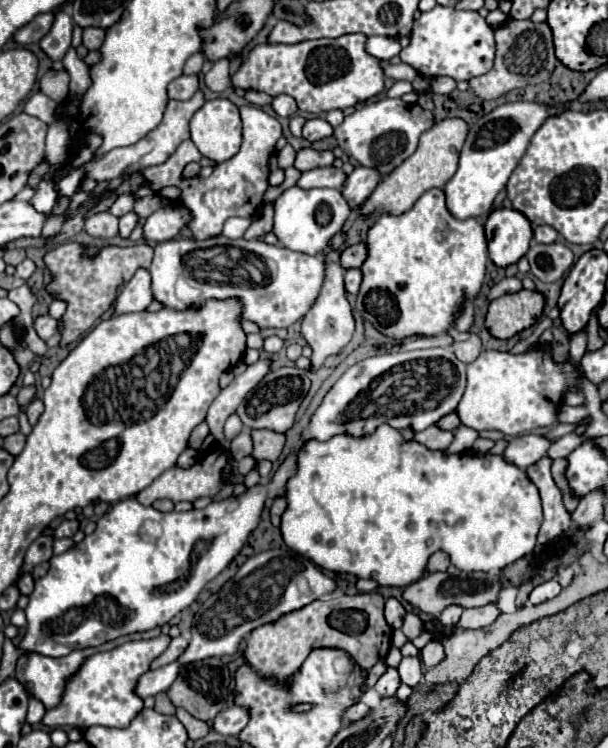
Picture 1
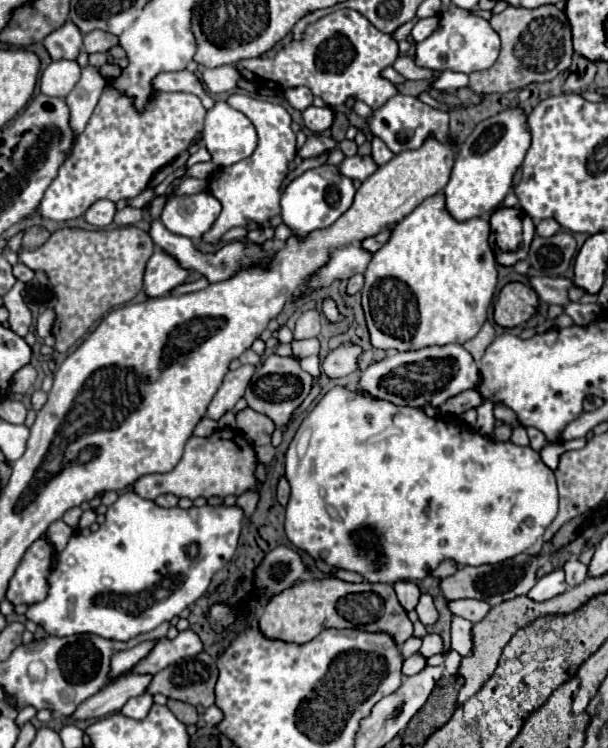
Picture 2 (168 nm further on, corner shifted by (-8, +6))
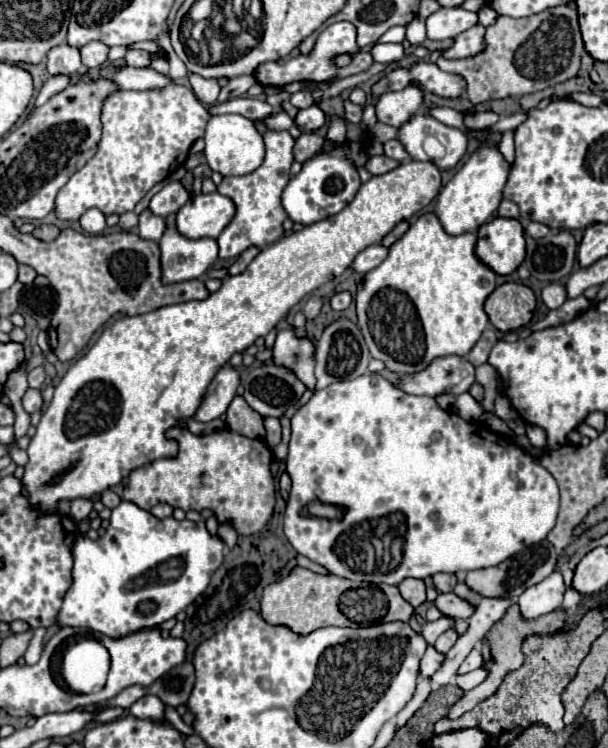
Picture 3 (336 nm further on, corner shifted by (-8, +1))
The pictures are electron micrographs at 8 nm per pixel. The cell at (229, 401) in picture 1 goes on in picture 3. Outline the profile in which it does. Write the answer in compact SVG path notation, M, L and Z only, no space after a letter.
M225 365L217 371L217 375L213 377L213 381L209 383L203 401L199 405L199 409L195 411L193 419L197 421L213 421L217 417L221 417L225 413L225 409L229 407L229 401L235 397L239 387L239 373Z

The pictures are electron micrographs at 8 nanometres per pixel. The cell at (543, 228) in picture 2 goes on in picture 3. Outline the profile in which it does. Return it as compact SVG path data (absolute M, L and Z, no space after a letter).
M531 221L527 227L525 227L525 235L533 237L533 239L541 239L549 233L549 227L543 225L543 223L537 223L537 221Z

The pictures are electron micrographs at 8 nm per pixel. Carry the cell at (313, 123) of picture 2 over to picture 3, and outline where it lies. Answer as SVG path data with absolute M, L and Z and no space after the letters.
M317 105L301 109L295 117L295 125L299 125L303 131L317 131L323 123L325 123L325 113Z

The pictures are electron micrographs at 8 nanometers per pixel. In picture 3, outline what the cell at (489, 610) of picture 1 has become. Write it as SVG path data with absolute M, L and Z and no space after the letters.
M439 593L435 599L435 607L441 613L451 615L455 619L467 619L473 615L473 609L475 609L467 601L461 601L455 593Z

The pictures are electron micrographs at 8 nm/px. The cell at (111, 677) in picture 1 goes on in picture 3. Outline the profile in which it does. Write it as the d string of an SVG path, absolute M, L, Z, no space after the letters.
M145 695L139 701L135 701L131 705L131 715L139 717L139 719L149 719L155 723L163 723L165 721L165 703L155 697L155 695Z

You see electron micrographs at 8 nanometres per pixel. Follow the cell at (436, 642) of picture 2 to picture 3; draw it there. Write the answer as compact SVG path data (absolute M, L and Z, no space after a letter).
M449 629L449 631L445 631L439 639L437 639L437 643L435 643L435 649L437 651L441 651L441 653L447 653L453 645L455 645L455 641L457 641L457 631L455 629Z

